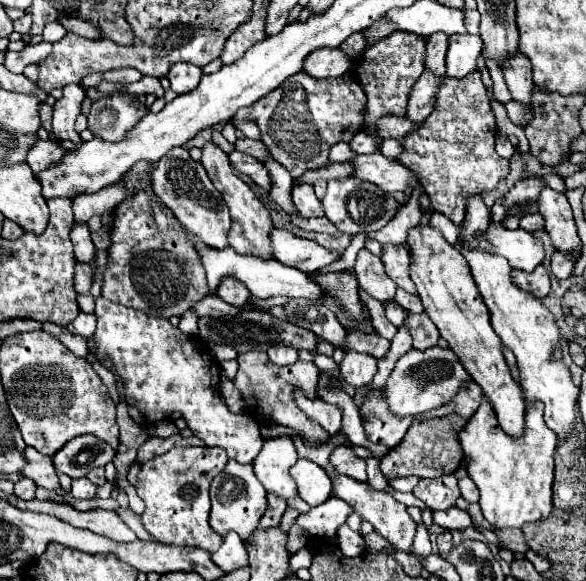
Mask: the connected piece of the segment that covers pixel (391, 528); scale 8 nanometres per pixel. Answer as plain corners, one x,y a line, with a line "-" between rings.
336,475
332,487
334,487
334,495
336,495
338,499
344,499
348,505
352,505
354,511
356,511
362,519
370,521
370,523
374,525
374,529
376,529
384,539
388,539
396,549
406,551
406,553
412,551
412,541
414,541
414,535
416,535
416,523
414,523
414,519
408,515
406,505
398,503
396,499
392,499
392,497
390,497
388,493
384,493
384,491
370,491
366,483
354,481
354,479
344,477
344,475

